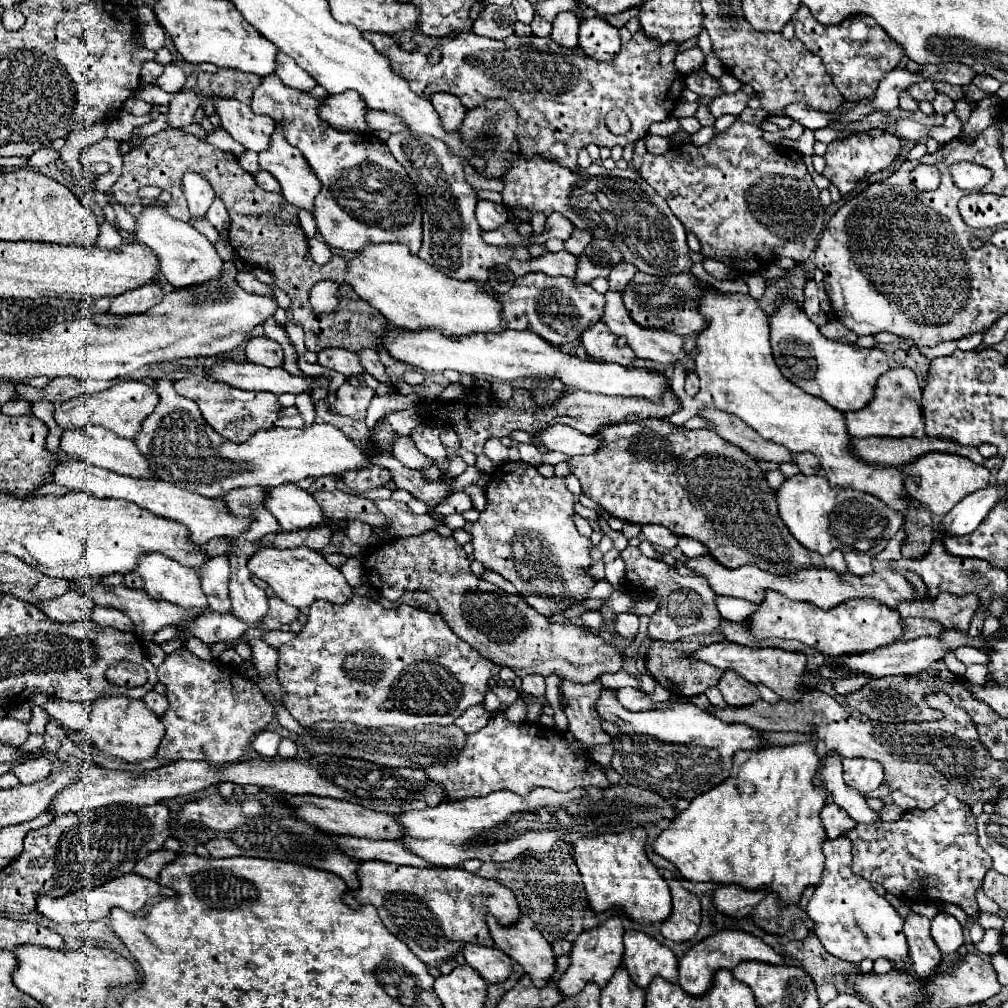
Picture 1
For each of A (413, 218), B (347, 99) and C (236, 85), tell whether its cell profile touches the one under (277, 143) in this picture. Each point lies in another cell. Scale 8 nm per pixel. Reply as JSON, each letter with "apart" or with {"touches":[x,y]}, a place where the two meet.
{"A":{"touches":[305,160]},"B":"apart","C":"apart"}

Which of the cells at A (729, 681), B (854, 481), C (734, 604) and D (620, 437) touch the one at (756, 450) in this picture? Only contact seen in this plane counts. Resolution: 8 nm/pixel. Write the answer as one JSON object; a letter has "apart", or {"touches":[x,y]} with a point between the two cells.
{"A":"apart","B":{"touches":[749,426]},"C":"apart","D":{"touches":[734,444]}}

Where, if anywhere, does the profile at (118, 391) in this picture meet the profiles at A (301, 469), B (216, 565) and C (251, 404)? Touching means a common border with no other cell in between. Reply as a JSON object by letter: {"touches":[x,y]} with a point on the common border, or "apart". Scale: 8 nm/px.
{"A":{"touches":[151,411]},"B":"apart","C":"apart"}

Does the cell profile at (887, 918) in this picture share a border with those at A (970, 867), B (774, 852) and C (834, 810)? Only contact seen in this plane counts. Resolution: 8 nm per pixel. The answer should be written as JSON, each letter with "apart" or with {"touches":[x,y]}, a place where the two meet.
{"A":{"touches":[852,860]},"B":{"touches":[824,861]},"C":{"touches":[836,837]}}

